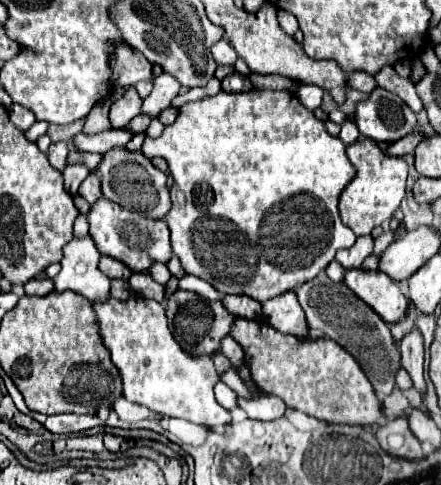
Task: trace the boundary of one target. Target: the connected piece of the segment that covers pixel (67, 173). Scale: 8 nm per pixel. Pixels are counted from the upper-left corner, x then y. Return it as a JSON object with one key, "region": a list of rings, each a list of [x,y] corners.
{"region":[[[71,164],[71,166],[65,166],[63,170],[63,178],[65,178],[65,188],[69,194],[77,194],[77,188],[79,184],[89,176],[89,168],[85,164]]]}

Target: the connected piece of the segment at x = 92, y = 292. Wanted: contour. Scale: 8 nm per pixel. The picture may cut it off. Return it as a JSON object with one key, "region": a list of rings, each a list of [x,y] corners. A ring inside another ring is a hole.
{"region":[[[73,236],[63,248],[61,272],[53,278],[53,290],[77,292],[89,302],[109,300],[109,278],[99,272],[99,258],[101,252],[95,248],[91,236]]]}

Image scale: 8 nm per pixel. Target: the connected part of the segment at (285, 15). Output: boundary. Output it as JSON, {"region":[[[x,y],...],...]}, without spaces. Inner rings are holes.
{"region":[[[279,10],[279,16],[277,16],[277,18],[279,18],[279,26],[281,26],[289,36],[293,36],[293,34],[299,30],[295,16],[289,14],[287,10]]]}

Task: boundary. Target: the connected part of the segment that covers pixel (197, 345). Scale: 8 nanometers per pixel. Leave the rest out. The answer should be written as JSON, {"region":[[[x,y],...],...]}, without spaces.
{"region":[[[177,290],[167,302],[167,320],[169,320],[171,334],[175,336],[175,340],[181,344],[185,352],[191,352],[195,356],[213,356],[215,352],[221,350],[221,340],[231,334],[231,324],[235,322],[235,314],[227,312],[221,300],[207,302],[211,312],[205,312],[205,308],[201,306],[203,300],[197,294],[187,290]]]}

